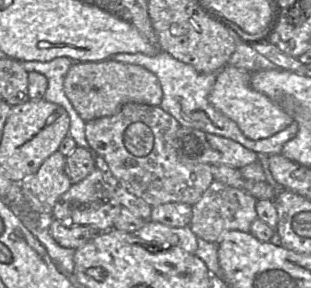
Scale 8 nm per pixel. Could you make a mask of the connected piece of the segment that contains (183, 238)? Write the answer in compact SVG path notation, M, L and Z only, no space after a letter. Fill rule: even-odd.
M149 219L133 234L147 244L161 247L178 246L191 254L195 254L198 248L198 237L189 226L170 227Z

